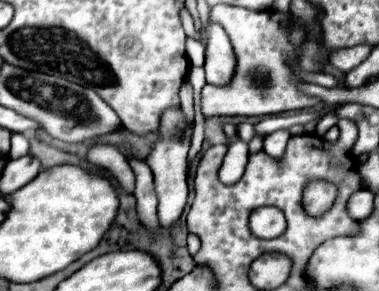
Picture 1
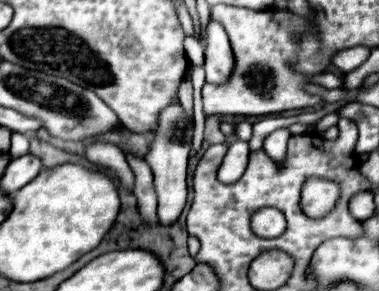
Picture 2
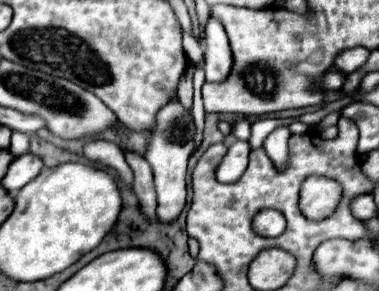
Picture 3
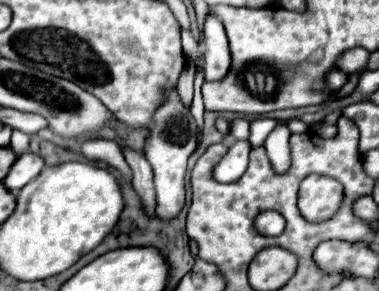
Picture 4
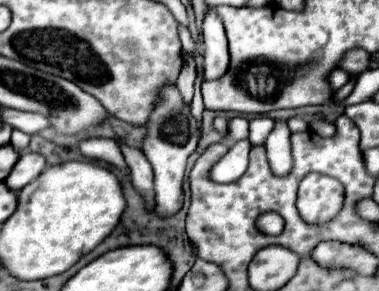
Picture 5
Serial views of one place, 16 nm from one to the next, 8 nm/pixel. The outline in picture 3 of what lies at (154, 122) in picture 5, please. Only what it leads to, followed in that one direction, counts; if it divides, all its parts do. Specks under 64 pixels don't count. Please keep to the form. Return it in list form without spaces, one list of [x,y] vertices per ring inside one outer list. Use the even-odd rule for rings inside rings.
[[[170,102],[164,106],[156,116],[156,128],[152,130],[152,140],[148,144],[148,164],[154,172],[154,186],[158,194],[158,220],[176,220],[180,216],[184,204],[186,204],[186,162],[190,158],[190,152],[194,148],[192,136],[194,136],[194,120],[186,114],[182,104]]]

